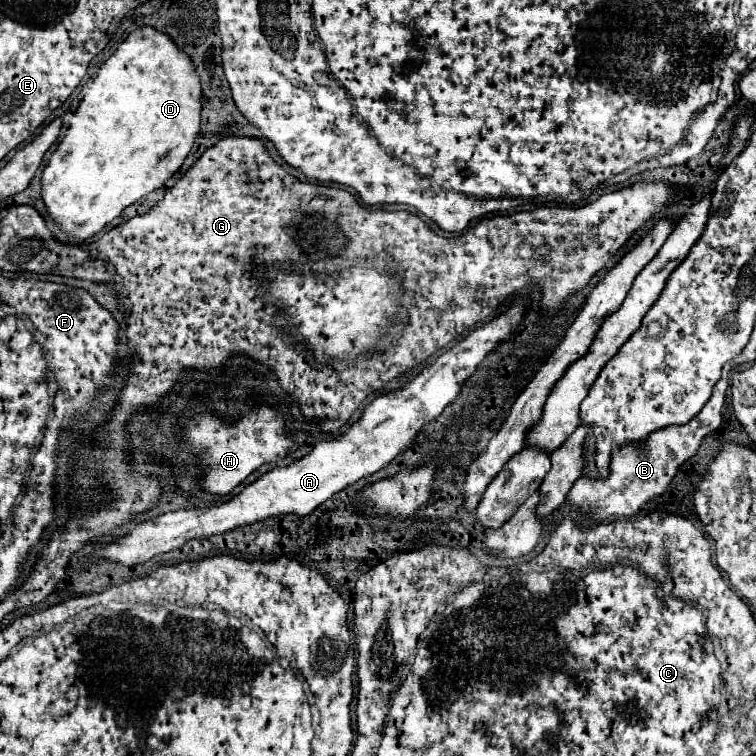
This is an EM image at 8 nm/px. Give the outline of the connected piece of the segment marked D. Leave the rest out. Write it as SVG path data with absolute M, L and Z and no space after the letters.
M142 26L102 64L78 104L76 118L42 174L42 198L52 218L76 240L88 240L142 196L162 188L182 166L200 132L202 84L194 60L164 32Z

